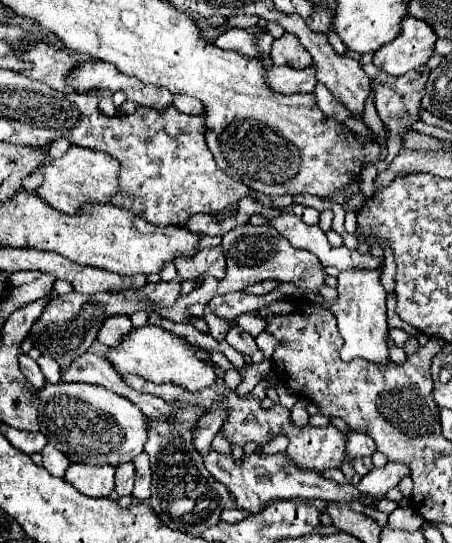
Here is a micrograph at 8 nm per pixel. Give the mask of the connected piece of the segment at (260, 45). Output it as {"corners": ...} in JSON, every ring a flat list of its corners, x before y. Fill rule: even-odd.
{"corners":[[231,28,227,34,219,36,215,40,217,48,223,50,237,50,249,58,261,58,263,54,269,54,273,36,271,34,255,34,243,28]]}

